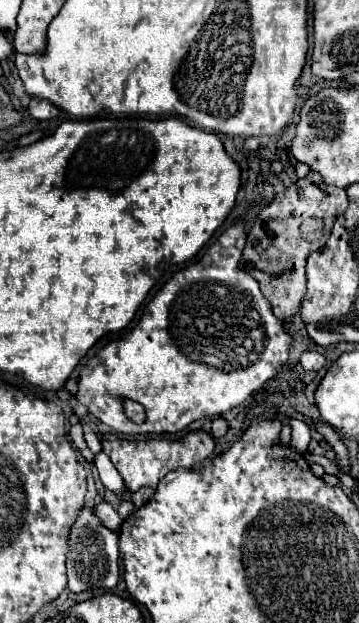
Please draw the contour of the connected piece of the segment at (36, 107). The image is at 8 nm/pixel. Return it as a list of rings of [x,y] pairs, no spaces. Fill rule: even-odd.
[[[31,100],[31,104],[29,104],[29,114],[31,114],[33,118],[37,118],[37,120],[49,120],[49,118],[57,116],[59,110],[53,108],[53,106],[49,106],[49,102]]]

